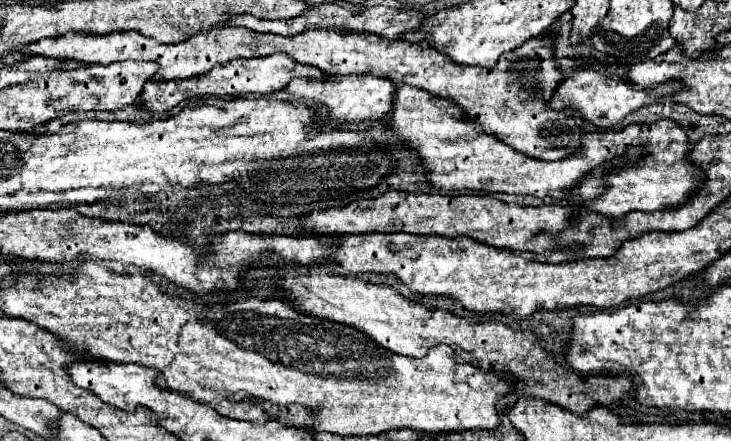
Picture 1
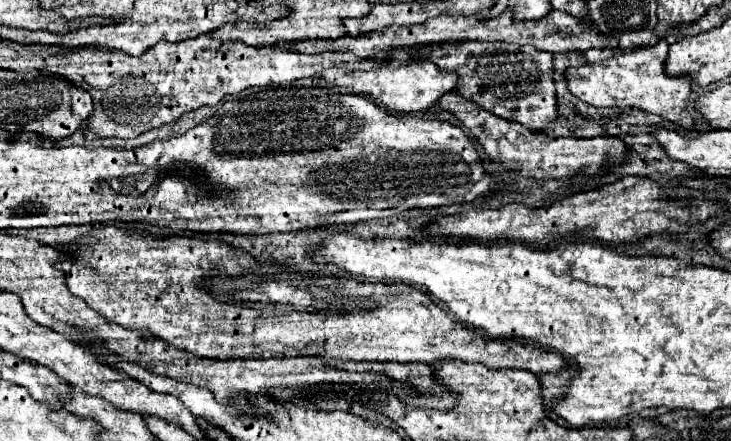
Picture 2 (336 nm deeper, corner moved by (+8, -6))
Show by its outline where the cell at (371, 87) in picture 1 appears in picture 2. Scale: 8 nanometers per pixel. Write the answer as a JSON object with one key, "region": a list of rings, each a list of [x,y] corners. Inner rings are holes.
{"region":[[[413,61],[413,63],[405,63],[405,65],[389,65],[387,63],[381,67],[373,67],[373,69],[381,69],[381,71],[351,73],[353,81],[351,81],[349,89],[353,89],[357,93],[357,87],[359,87],[359,91],[365,97],[377,101],[387,111],[397,111],[397,113],[413,113],[413,111],[429,109],[445,93],[451,93],[459,81],[459,77],[455,73],[447,73],[447,71],[441,73],[441,69],[431,61]]]}

